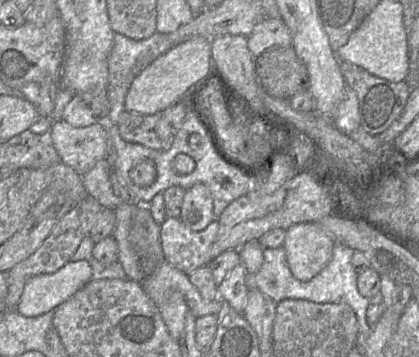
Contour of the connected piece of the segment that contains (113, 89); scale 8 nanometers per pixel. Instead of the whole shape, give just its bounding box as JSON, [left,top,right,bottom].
[107,32,171,124]

